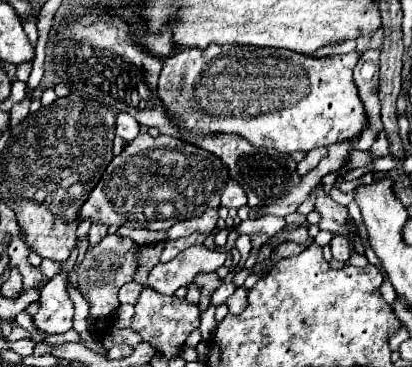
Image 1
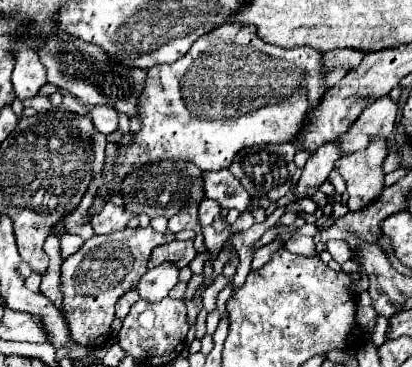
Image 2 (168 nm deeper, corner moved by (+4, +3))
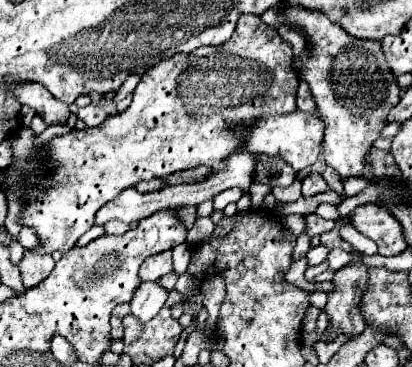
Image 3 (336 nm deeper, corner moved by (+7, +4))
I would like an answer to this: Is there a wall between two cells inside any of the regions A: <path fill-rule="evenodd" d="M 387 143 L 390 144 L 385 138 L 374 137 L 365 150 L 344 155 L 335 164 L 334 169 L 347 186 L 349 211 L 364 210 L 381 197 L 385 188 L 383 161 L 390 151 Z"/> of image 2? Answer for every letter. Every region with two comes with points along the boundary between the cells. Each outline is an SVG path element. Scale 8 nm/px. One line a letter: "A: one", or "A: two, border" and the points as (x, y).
A: one

